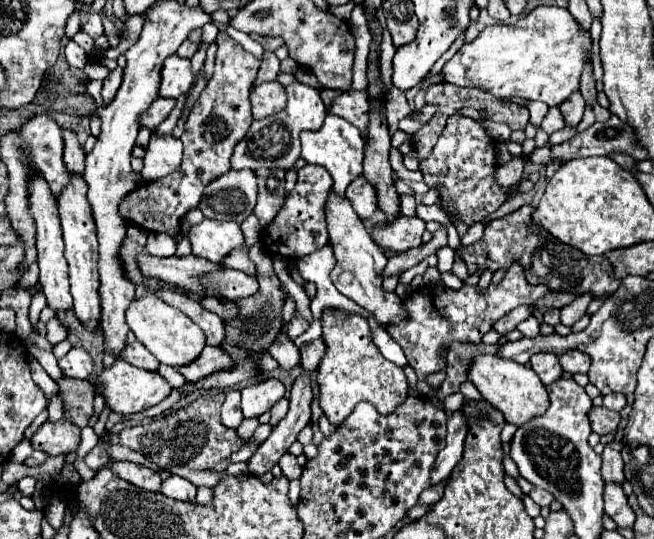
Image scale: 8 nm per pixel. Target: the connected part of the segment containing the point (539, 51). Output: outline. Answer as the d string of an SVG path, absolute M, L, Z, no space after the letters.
M538 6L516 24L484 28L474 42L466 42L444 64L442 80L454 86L480 88L496 98L518 96L558 106L578 90L582 68L592 56L590 48L590 32L580 30L566 8Z

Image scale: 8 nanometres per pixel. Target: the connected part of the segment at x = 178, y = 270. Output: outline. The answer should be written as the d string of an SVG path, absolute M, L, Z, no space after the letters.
M140 254L138 262L146 276L156 276L166 284L182 286L186 290L198 290L198 292L202 292L202 282L198 276L210 270L222 270L220 264L210 262L206 258L196 258L194 254L184 258L178 258L178 256L156 258L150 254Z

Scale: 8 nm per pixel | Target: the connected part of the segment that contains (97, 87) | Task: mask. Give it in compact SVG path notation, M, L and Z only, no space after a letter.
M89 80L88 86L88 93L92 98L95 100L96 109L100 108L100 106L104 106L104 102L101 97L101 82L99 80Z

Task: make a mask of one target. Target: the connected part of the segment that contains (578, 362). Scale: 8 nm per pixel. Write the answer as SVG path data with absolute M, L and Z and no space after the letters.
M570 350L566 354L560 356L560 364L564 368L564 372L576 374L576 372L588 372L590 368L590 356L578 352L578 350Z

